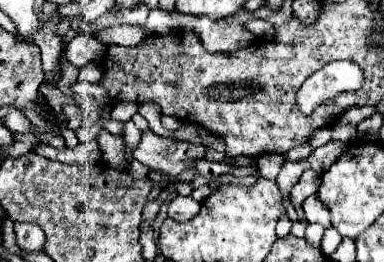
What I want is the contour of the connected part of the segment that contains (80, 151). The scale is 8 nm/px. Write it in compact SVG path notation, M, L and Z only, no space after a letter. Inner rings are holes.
M89 141L89 143L77 143L77 147L69 149L57 149L57 147L51 147L51 145L45 145L45 147L37 147L35 149L37 155L43 155L47 159L57 159L61 163L97 163L101 161L101 151L99 151L99 145L97 141Z

